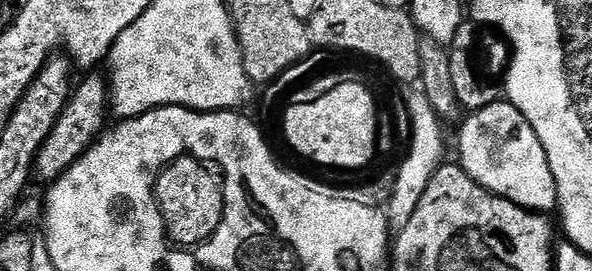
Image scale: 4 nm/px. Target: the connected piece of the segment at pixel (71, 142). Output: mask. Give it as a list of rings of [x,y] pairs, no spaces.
[[[97,73],[86,74],[89,76],[82,81],[81,88],[78,91],[76,88],[72,92],[69,105],[61,114],[61,120],[55,125],[55,129],[47,137],[47,141],[37,155],[36,174],[49,179],[48,181],[56,181],[93,144],[94,139],[106,130],[105,106],[107,108],[110,106],[111,91],[106,80],[104,83],[99,76],[93,74]]]

